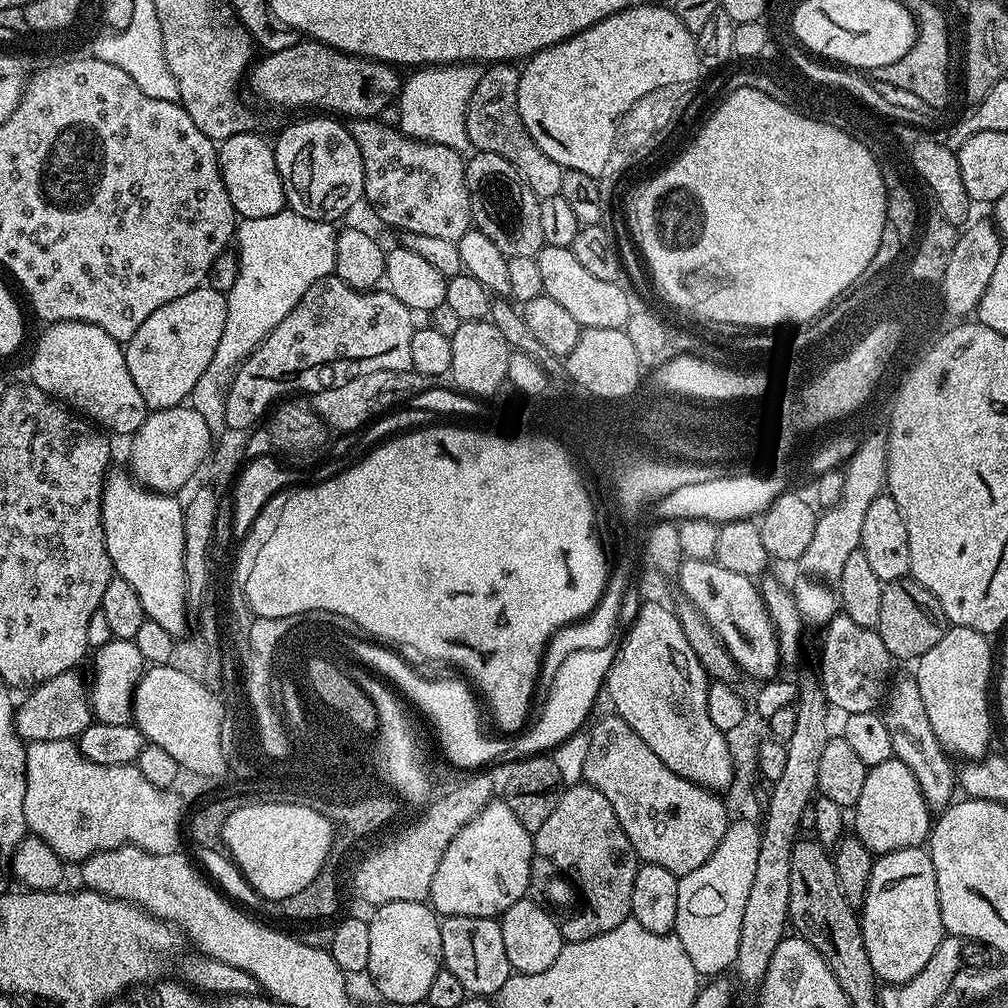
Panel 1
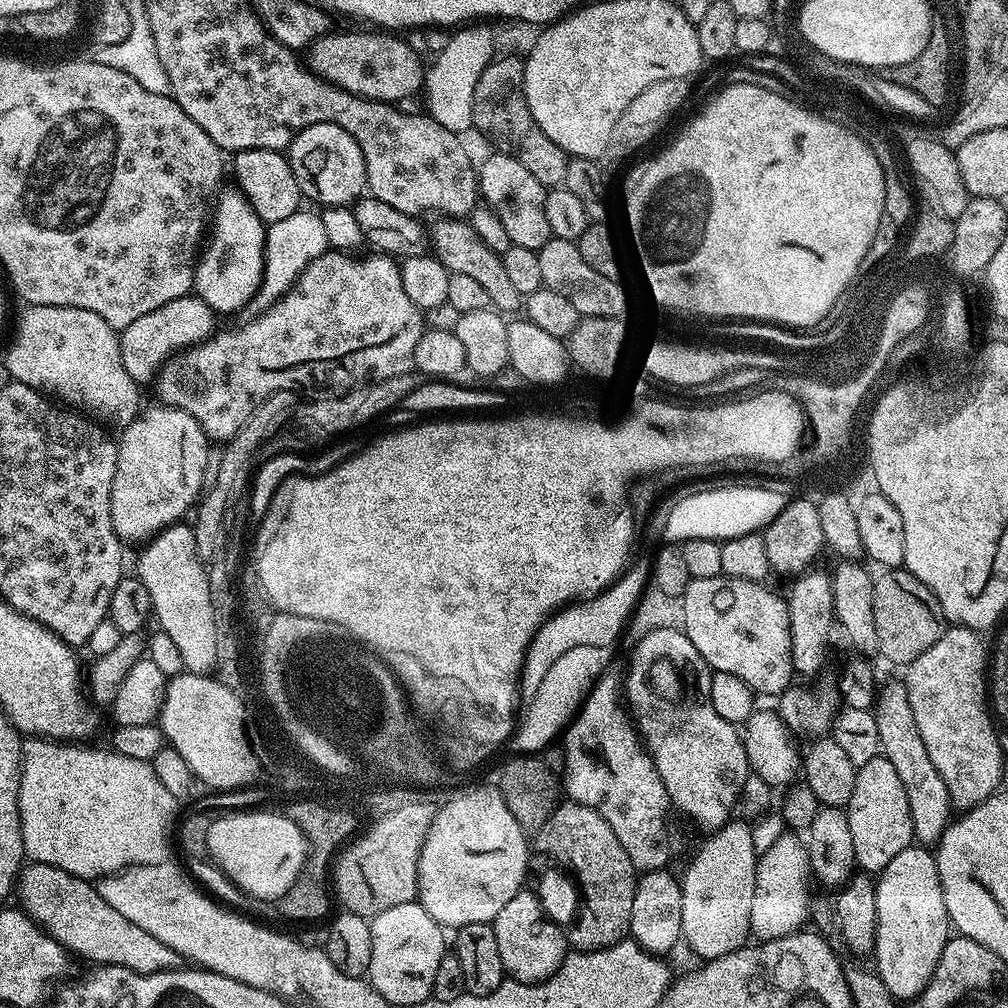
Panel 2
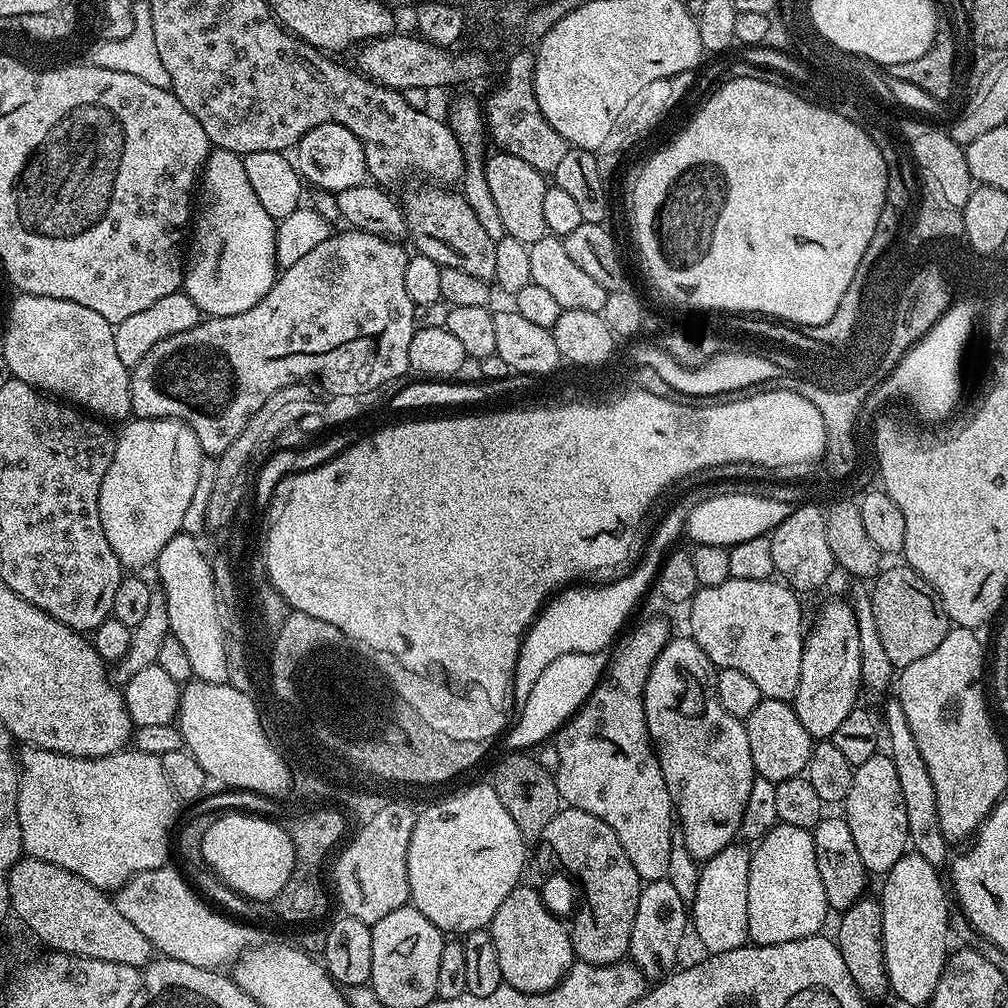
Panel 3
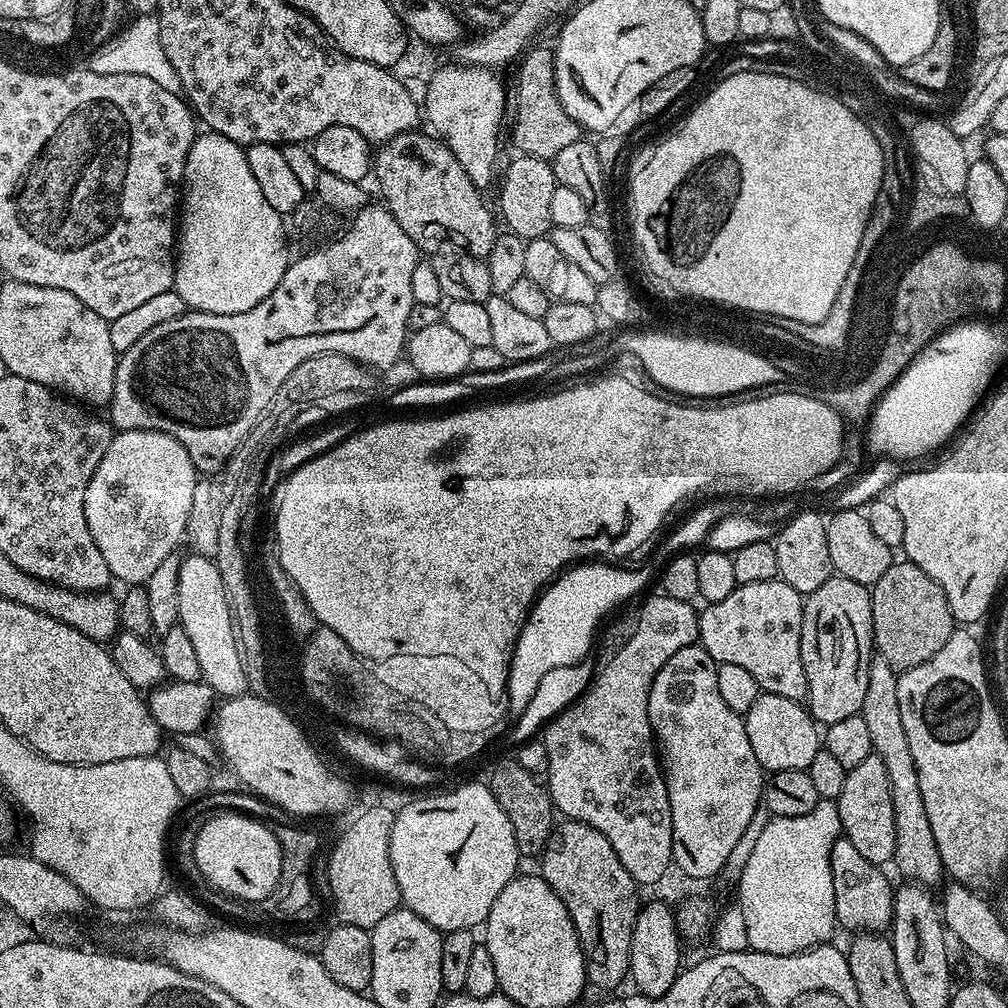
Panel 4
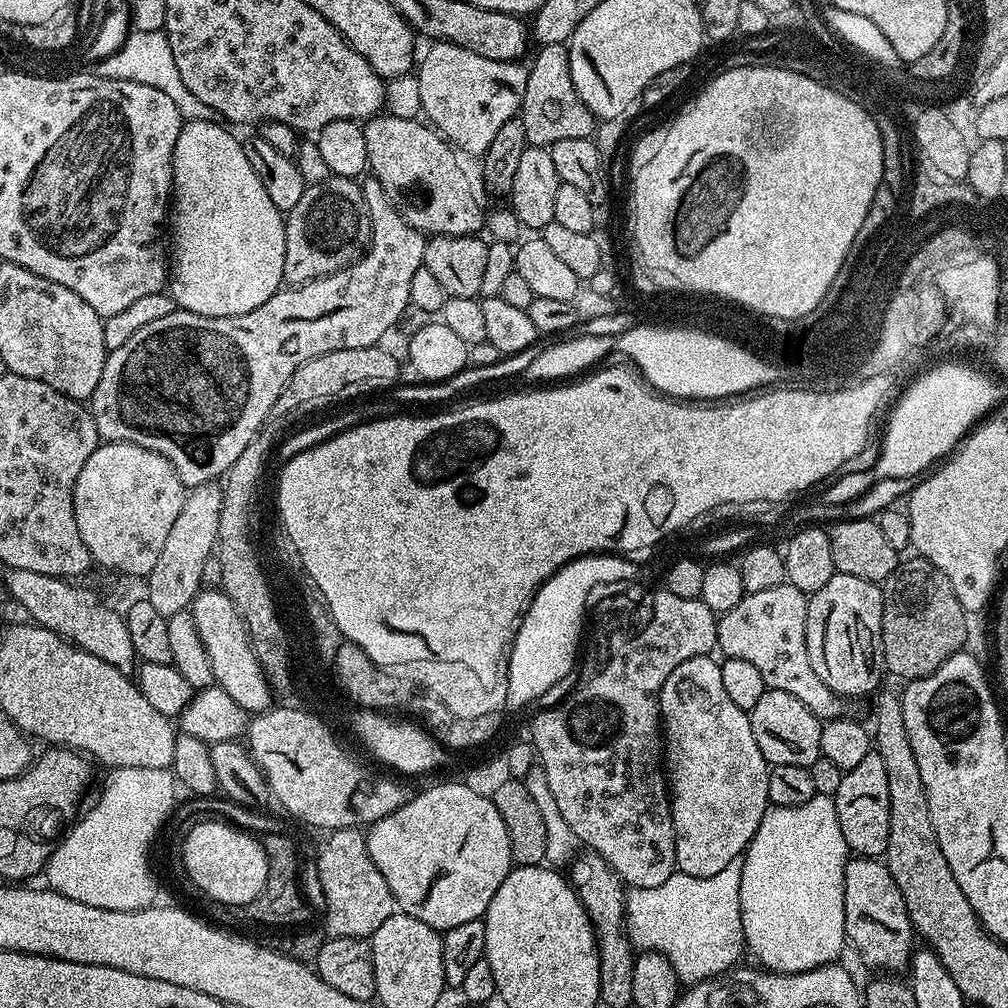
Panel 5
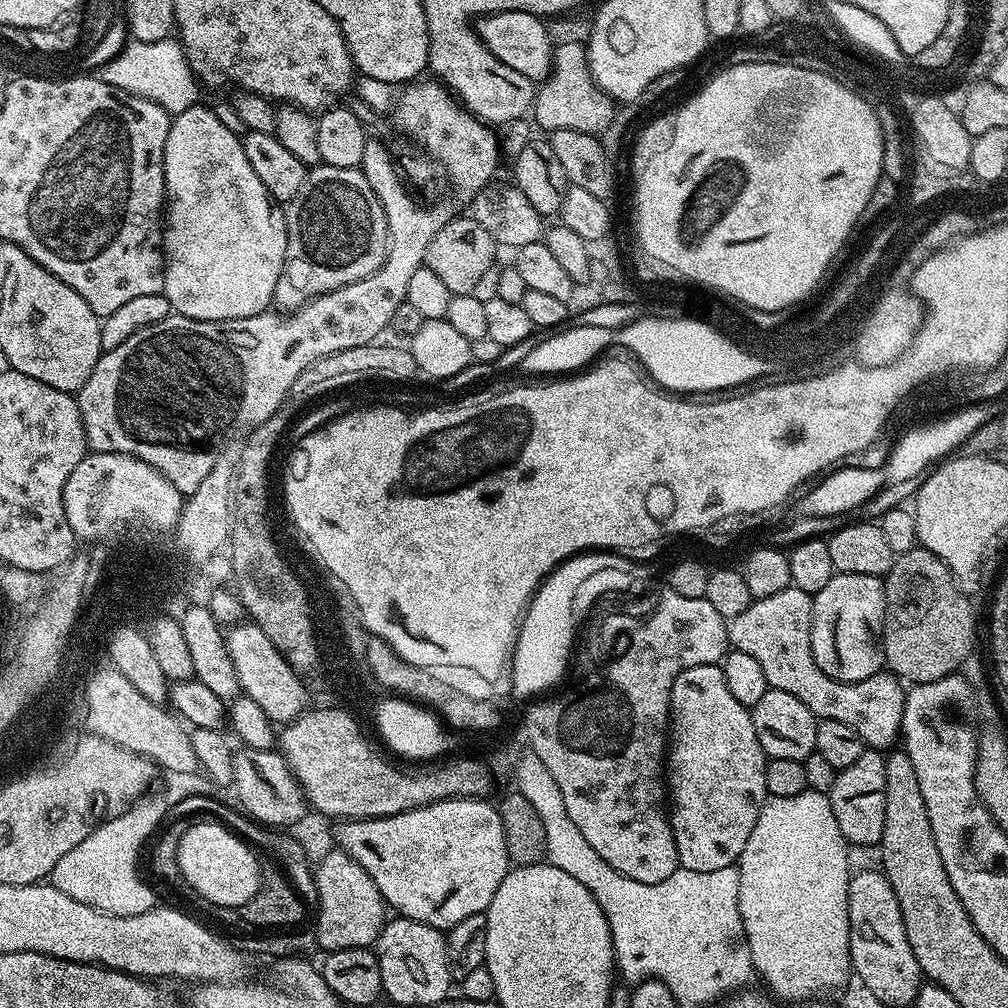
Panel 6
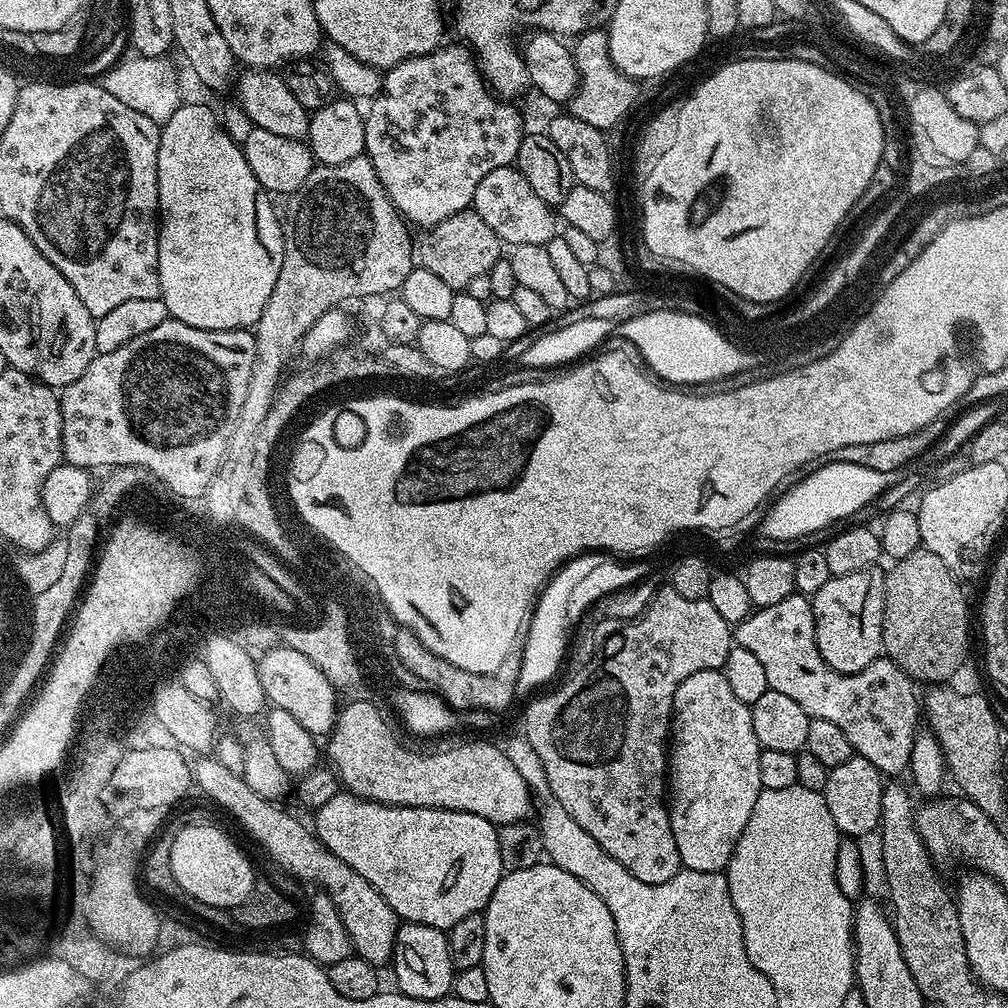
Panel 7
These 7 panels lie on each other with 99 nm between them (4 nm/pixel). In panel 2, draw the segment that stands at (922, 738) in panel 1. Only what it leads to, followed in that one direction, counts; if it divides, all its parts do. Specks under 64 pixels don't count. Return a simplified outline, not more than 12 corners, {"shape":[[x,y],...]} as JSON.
{"shape":[[890,680],[872,707],[881,755],[910,805],[913,837],[935,845],[949,788],[922,741],[909,690]]}

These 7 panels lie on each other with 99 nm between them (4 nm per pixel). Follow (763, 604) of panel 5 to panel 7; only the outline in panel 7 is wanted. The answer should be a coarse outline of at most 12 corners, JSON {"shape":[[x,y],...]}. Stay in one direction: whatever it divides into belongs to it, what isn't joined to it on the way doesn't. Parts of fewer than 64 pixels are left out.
{"shape":[[812,602],[755,609],[734,640],[771,691],[842,726],[888,778],[909,771],[922,712],[887,658],[839,672]]}

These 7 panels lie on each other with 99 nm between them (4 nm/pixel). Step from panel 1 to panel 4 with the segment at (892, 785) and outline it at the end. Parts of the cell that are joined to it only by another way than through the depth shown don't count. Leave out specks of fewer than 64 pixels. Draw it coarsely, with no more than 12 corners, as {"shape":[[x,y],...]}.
{"shape":[[882,758],[848,769],[843,839],[869,862],[896,854],[894,802]]}

